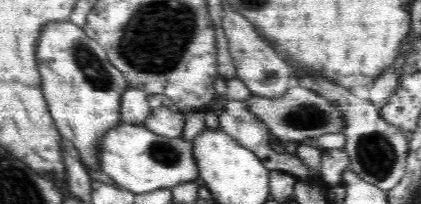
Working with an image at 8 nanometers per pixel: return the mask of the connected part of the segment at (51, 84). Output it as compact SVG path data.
M53 23L39 42L39 72L43 76L41 90L56 128L71 140L82 166L87 170L101 171L99 146L109 130L121 121L123 92L130 88L125 75L110 62L105 49L81 28L72 24Z

